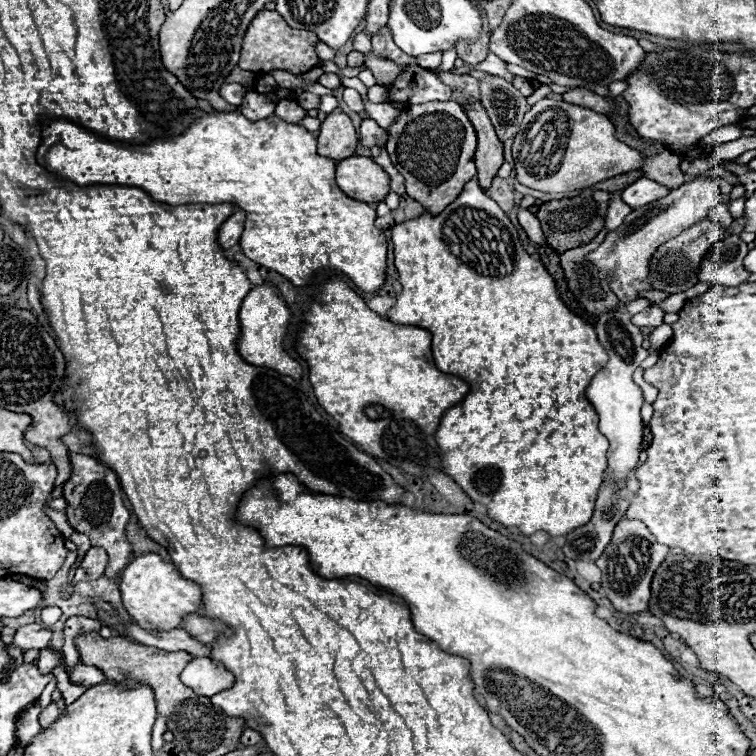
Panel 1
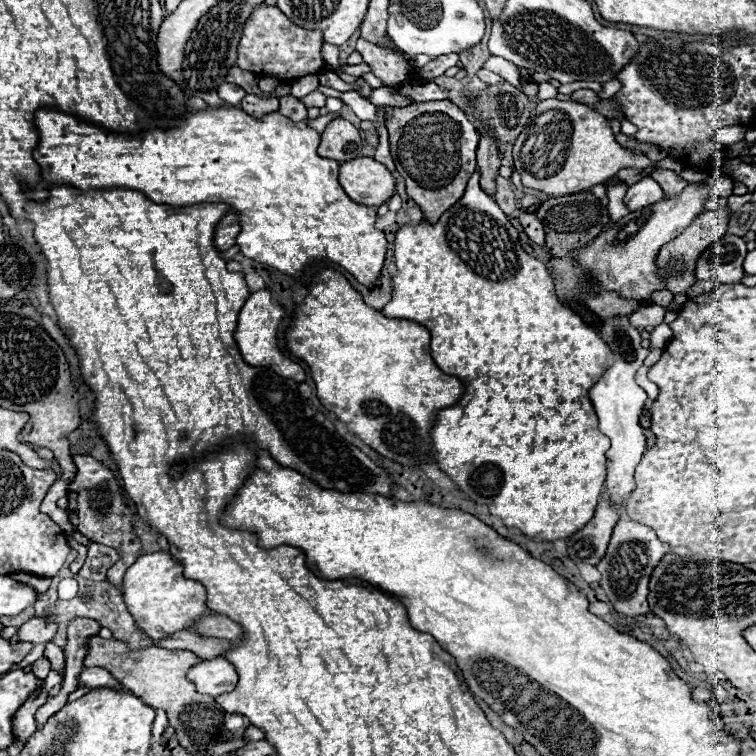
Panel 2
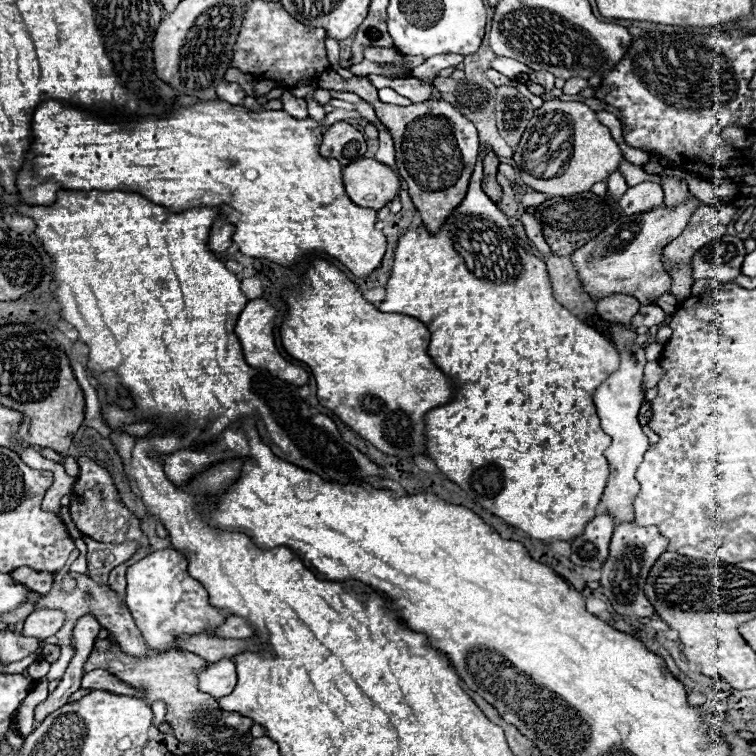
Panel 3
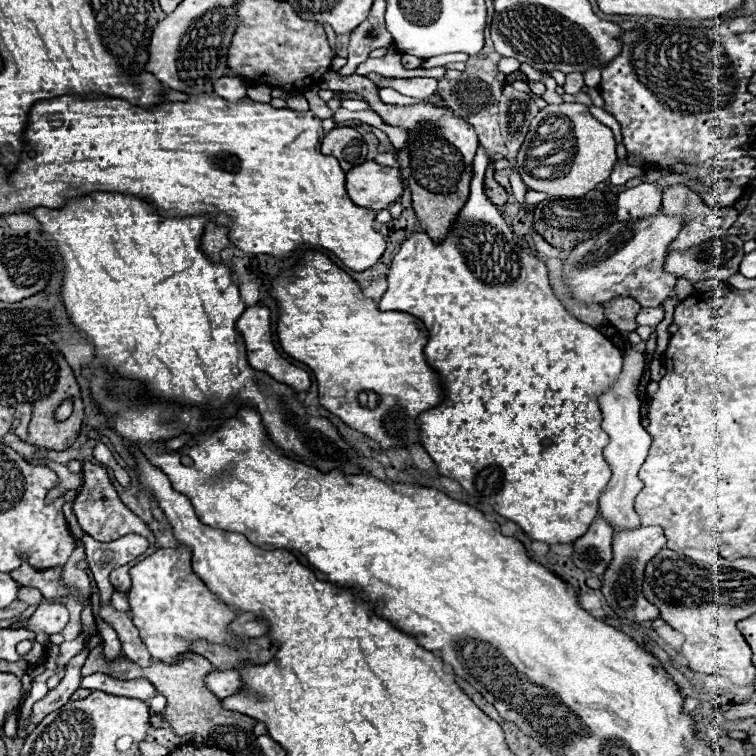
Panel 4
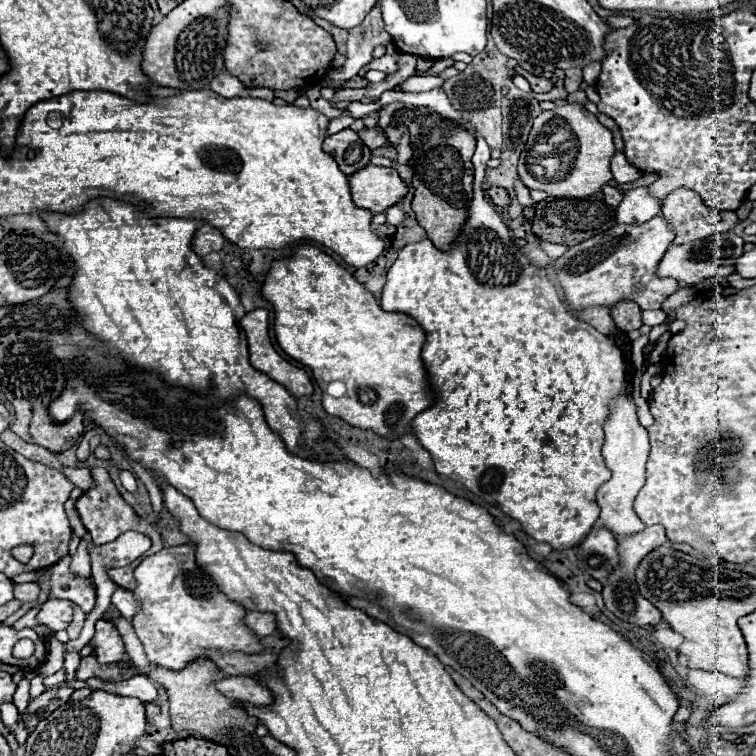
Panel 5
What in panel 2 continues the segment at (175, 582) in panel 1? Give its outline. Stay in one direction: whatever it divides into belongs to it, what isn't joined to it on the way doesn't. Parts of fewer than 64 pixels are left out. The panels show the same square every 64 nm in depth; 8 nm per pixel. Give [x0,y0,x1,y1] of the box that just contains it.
[124,552,212,642]

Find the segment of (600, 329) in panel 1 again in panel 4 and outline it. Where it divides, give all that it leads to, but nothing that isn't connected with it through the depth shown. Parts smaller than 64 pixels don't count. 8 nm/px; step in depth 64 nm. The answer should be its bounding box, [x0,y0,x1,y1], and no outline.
[600,348,652,530]

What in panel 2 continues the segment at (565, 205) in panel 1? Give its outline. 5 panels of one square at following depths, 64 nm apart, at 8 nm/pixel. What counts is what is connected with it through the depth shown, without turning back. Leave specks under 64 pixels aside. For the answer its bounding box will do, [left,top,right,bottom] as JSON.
[536,192,610,258]

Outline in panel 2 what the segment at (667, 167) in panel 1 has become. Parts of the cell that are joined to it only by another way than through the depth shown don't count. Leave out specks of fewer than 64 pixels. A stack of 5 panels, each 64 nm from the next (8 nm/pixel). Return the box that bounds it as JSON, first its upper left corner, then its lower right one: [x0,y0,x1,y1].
[650,168,688,198]

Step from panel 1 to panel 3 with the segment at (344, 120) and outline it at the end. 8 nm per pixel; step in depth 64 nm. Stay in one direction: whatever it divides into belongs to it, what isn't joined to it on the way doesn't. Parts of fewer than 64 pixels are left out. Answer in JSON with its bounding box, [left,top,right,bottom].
[320,122,366,166]

